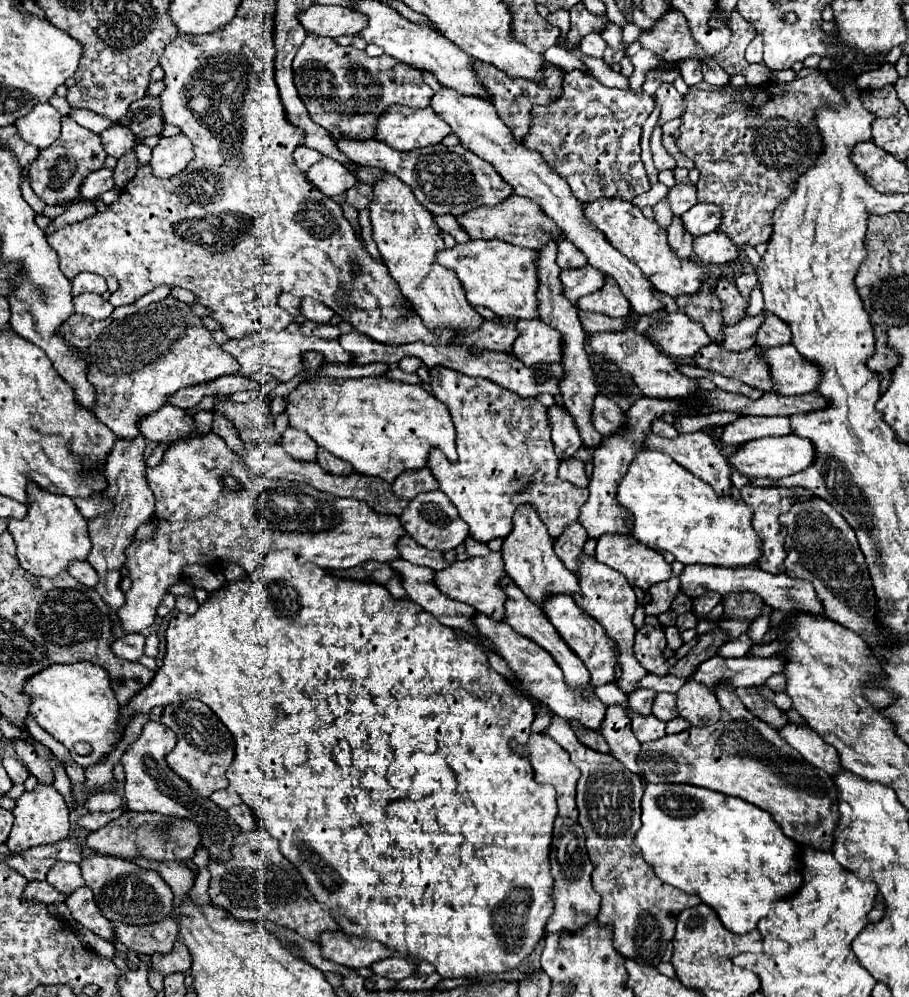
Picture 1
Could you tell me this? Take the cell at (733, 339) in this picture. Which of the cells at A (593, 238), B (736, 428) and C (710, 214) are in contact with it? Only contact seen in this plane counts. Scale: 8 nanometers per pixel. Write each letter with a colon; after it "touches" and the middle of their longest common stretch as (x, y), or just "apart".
A: apart
B: apart
C: apart

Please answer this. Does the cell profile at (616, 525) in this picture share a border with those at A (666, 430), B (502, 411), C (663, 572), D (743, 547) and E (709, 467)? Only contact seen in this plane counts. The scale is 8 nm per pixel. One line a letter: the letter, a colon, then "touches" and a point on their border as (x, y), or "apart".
A: touches (652, 421)
B: touches (581, 505)
C: touches (613, 534)
D: touches (617, 491)
E: touches (644, 439)

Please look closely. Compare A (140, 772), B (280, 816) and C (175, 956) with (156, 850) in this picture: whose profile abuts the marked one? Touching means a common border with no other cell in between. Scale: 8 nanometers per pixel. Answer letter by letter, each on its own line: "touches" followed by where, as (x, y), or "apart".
A: touches (173, 818)
B: apart
C: apart

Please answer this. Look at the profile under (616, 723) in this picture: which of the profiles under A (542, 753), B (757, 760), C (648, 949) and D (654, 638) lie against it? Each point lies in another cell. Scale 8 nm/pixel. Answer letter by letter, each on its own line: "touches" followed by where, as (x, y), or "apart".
A: apart
B: touches (637, 763)
C: touches (624, 766)
D: apart

